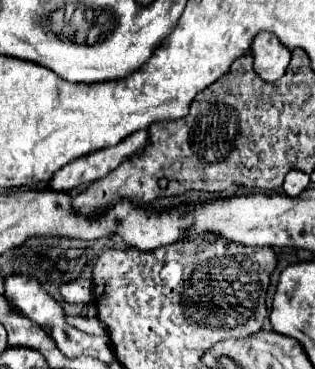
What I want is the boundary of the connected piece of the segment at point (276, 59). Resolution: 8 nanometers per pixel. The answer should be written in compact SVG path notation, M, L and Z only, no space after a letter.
M260 33L252 43L252 57L254 57L254 71L262 77L262 81L278 81L290 63L292 51L286 49L274 33Z

